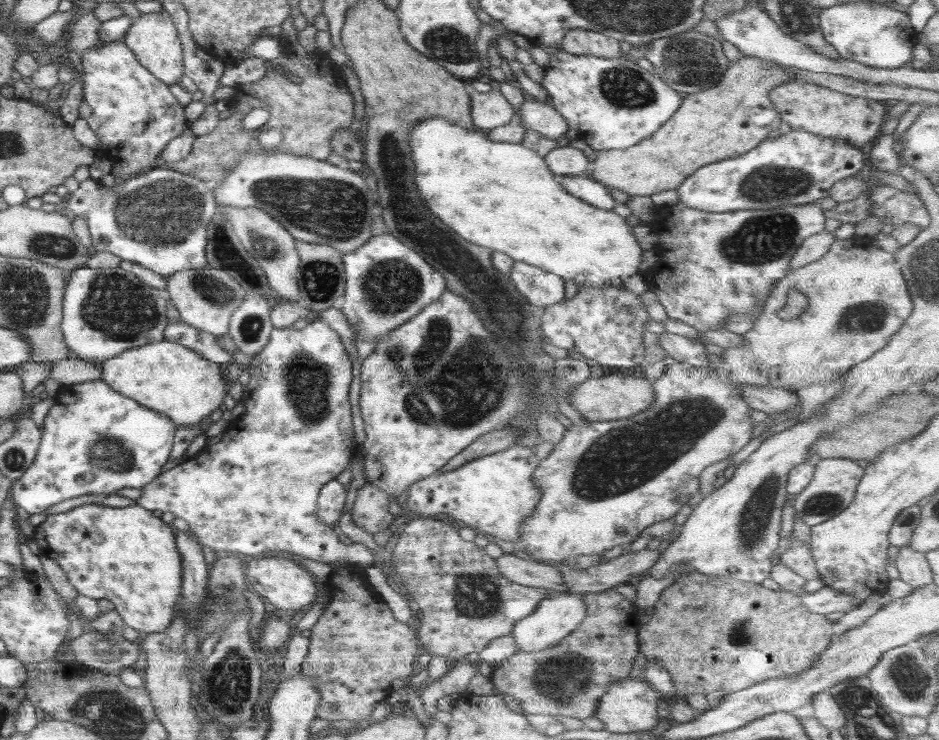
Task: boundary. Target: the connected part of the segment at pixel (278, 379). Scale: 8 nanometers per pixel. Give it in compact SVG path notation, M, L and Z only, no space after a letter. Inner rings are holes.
M321 318L309 320L306 328L302 328L302 330L296 330L293 325L286 328L273 328L268 343L260 351L249 356L245 367L250 374L250 381L243 386L243 395L240 399L244 404L244 415L236 419L236 422L224 433L219 442L212 446L206 445L199 455L185 457L181 463L169 468L167 472L160 474L155 480L142 487L140 497L135 500L136 504L151 511L172 512L176 517L186 520L191 532L209 553L225 550L241 554L246 558L255 558L262 556L265 552L282 550L282 552L298 554L302 558L311 558L316 562L334 564L335 561L344 559L351 564L372 566L375 564L377 556L368 547L362 543L343 544L334 530L328 528L326 524L322 524L316 516L316 501L322 485L335 480L353 458L354 425L352 425L352 406L348 400L348 393L352 386L352 359L350 359L339 335L329 328L328 323Z

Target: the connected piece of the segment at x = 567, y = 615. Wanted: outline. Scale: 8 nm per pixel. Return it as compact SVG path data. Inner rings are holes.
M572 592L564 594L555 594L546 600L541 600L536 610L518 621L510 631L510 636L514 638L514 644L522 652L540 652L546 648L556 646L562 638L568 636L582 620L586 618L586 604L582 602L580 595L574 595Z

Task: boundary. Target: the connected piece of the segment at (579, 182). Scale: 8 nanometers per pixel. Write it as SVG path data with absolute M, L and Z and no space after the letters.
M584 174L562 175L559 182L571 196L576 196L597 208L613 210L617 204L607 187Z

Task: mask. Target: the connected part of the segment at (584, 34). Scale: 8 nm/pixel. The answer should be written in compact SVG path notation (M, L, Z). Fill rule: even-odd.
M585 29L568 31L557 49L574 55L594 55L601 57L620 57L619 41L609 39L600 32Z

